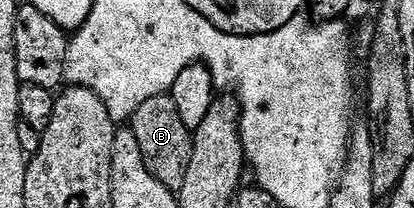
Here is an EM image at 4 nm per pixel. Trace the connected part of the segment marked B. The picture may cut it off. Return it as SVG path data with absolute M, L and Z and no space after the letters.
M172 93L151 96L151 100L143 100L131 119L131 129L135 140L139 140L139 152L143 152L143 160L159 180L174 192L183 188L183 179L187 176L187 168L191 164L191 148L193 147L193 136L183 124L179 116L179 108L175 108L175 100Z

